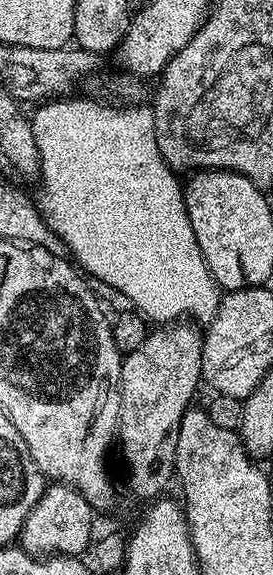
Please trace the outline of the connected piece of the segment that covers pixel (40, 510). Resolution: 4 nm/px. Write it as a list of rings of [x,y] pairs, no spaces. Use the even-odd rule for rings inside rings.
[[[50,485],[43,490],[37,505],[28,513],[22,526],[20,546],[22,550],[35,557],[52,555],[81,556],[82,550],[92,543],[90,534],[94,531],[95,508],[74,487]]]

